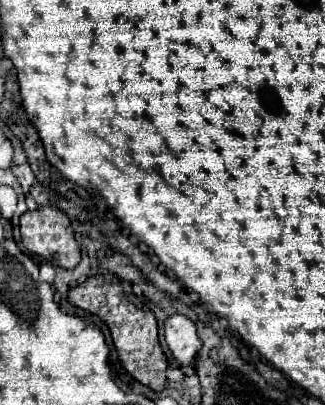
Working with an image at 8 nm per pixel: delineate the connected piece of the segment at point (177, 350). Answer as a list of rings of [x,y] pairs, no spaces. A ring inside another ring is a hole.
[[[171,314],[165,320],[165,340],[179,366],[193,364],[203,342],[197,336],[195,324],[183,314]]]

